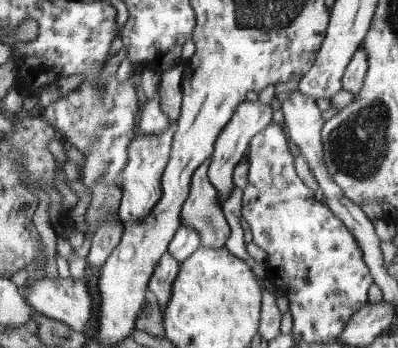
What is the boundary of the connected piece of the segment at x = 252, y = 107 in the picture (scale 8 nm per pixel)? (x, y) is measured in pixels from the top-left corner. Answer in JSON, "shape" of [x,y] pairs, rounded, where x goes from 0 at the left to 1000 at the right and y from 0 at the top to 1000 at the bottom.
{"shape":[[[616,287],[593,310],[575,356],[558,374],[545,411],[538,414],[538,437],[528,451],[530,468],[525,468],[523,480],[525,520],[550,555],[550,592],[585,555],[585,543],[593,537],[583,503],[595,474],[616,460],[621,434],[628,425],[631,397],[678,365],[683,353],[686,313],[651,287],[641,293]]]}

